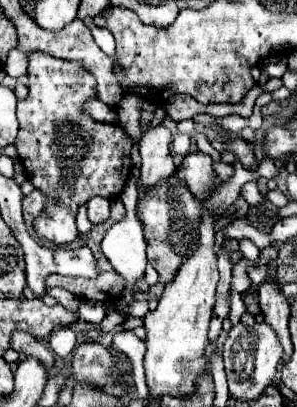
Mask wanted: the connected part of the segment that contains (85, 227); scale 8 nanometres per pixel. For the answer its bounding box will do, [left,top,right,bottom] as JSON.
[76,204,93,234]

